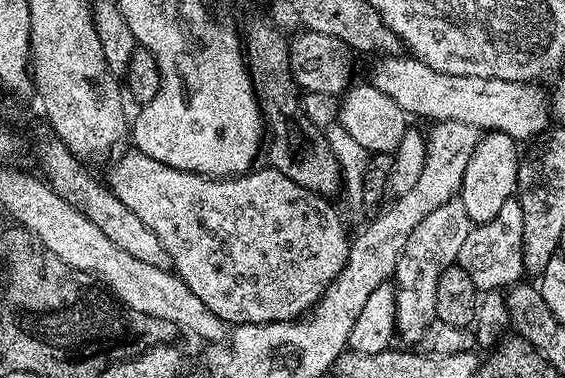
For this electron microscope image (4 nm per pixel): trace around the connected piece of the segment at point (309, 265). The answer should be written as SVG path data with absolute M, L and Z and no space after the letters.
M129 150L125 156L118 157L109 166L108 177L106 177L108 189L116 195L118 202L122 202L122 206L130 206L130 210L134 210L134 214L138 214L138 218L144 225L150 226L150 230L154 230L154 234L158 234L158 242L162 242L162 250L166 250L171 271L180 276L182 282L186 282L186 286L190 286L190 290L194 290L194 294L198 294L198 298L202 298L206 310L213 312L218 319L224 321L225 325L228 326L241 323L272 323L279 320L295 320L297 317L303 316L319 302L323 292L334 282L335 276L339 274L347 262L350 236L344 233L344 224L340 221L339 214L332 209L333 201L298 186L298 182L290 182L290 178L286 178L286 174L282 174L277 168L260 167L253 167L249 171L240 173L239 176L225 176L223 178L199 176L197 172L183 172L174 166L166 166L146 154Z

